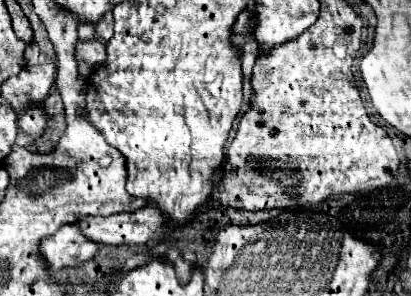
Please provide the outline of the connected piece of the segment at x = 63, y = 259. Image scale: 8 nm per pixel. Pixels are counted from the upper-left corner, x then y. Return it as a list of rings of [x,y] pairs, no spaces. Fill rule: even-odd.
[[[62,226],[50,238],[40,240],[38,254],[48,270],[60,270],[90,260],[96,248],[98,244],[84,238],[74,226]]]

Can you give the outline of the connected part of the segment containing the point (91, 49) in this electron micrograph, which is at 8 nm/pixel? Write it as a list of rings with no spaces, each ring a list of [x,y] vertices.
[[[100,40],[78,42],[76,44],[76,58],[98,66],[98,64],[102,64],[106,60],[106,46]]]

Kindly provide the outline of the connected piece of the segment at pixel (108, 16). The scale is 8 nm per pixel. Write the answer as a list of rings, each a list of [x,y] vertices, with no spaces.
[[[106,12],[104,18],[100,20],[100,24],[96,26],[96,34],[98,34],[98,38],[102,38],[104,42],[108,42],[108,40],[112,38],[112,26],[114,26],[112,12]]]

